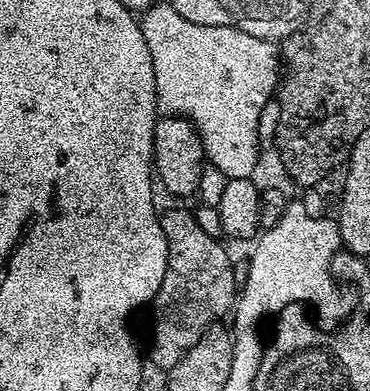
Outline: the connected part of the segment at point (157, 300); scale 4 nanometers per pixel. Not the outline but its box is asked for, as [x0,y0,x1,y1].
[150,209,238,371]

